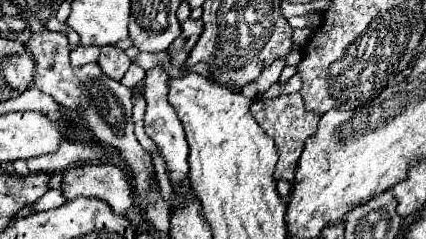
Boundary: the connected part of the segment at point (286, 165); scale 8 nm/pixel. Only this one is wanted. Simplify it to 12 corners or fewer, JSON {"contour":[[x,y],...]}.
{"contour":[[300,93],[254,99],[252,115],[280,155],[276,179],[292,181],[320,115]]}

